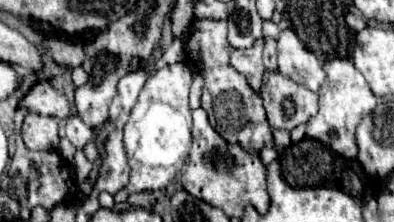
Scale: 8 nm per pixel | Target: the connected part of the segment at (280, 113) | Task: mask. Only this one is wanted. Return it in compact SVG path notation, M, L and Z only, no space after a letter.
M266 38L266 46L264 46L264 66L270 72L266 84L260 88L260 96L264 100L264 108L266 108L266 116L272 128L282 128L282 130L292 130L298 124L306 124L316 112L318 112L318 94L308 90L302 84L296 84L294 80L282 76L278 72L276 66L276 40Z

